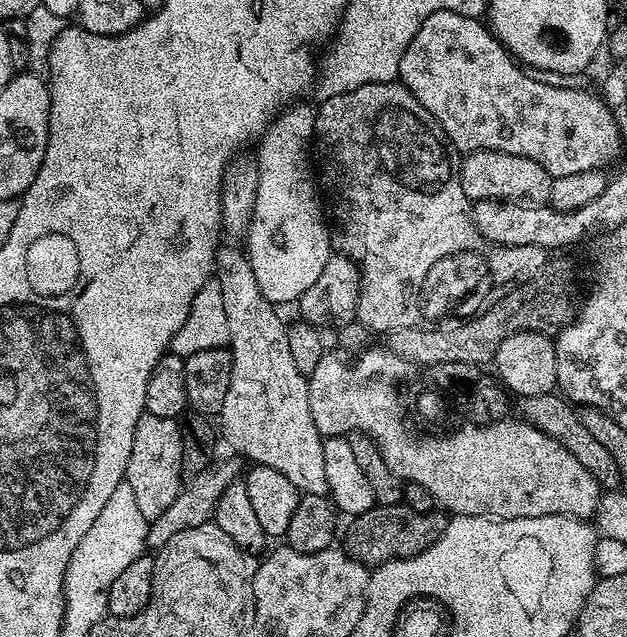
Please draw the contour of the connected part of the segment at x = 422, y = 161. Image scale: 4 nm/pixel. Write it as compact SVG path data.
M398 80L369 83L353 91L345 91L341 95L326 98L322 104L323 106L318 106L315 115L313 157L317 162L317 181L321 186L322 196L329 206L331 248L336 254L358 264L359 298L355 316L366 329L371 330L372 334L386 335L405 327L425 329L448 319L474 317L476 313L489 308L493 302L499 300L507 290L514 289L516 285L524 285L525 282L531 281L544 272L543 264L549 257L548 250L541 247L494 245L475 230L472 218L469 216L467 196L459 182L456 166L454 164L451 166L451 161L447 158L448 146L444 144L445 138L439 124L435 122L433 115L429 115L429 111L425 111L425 107L421 107L418 99L402 83Z

